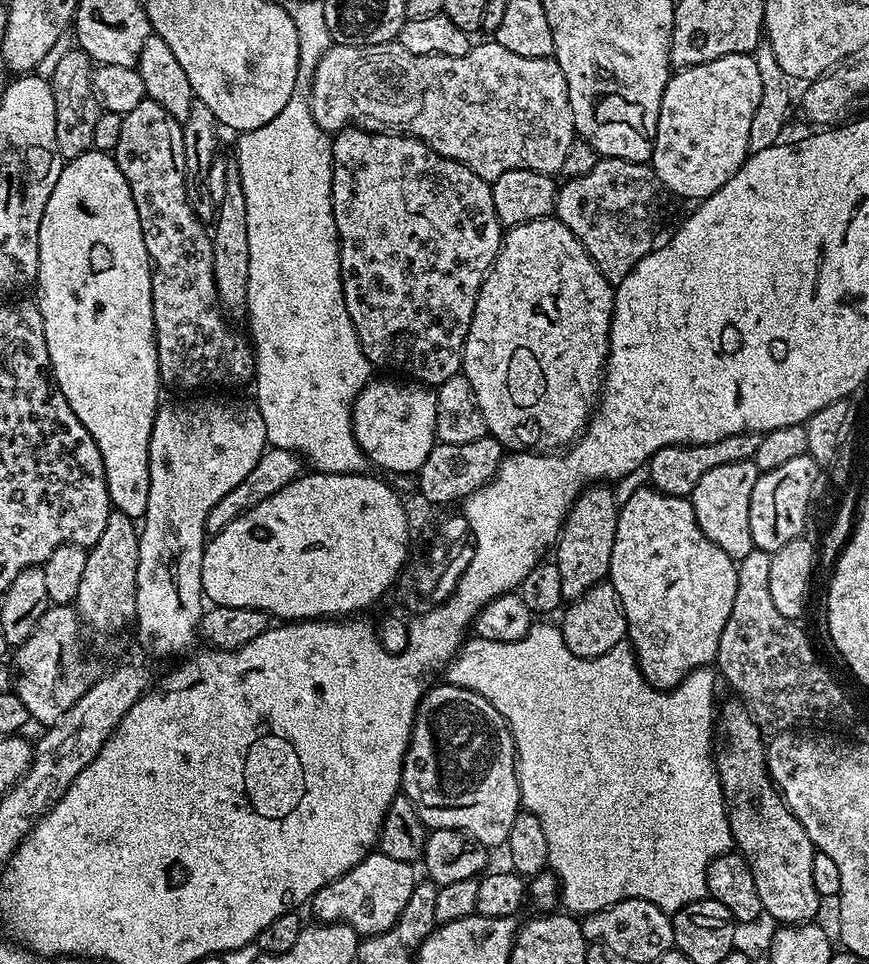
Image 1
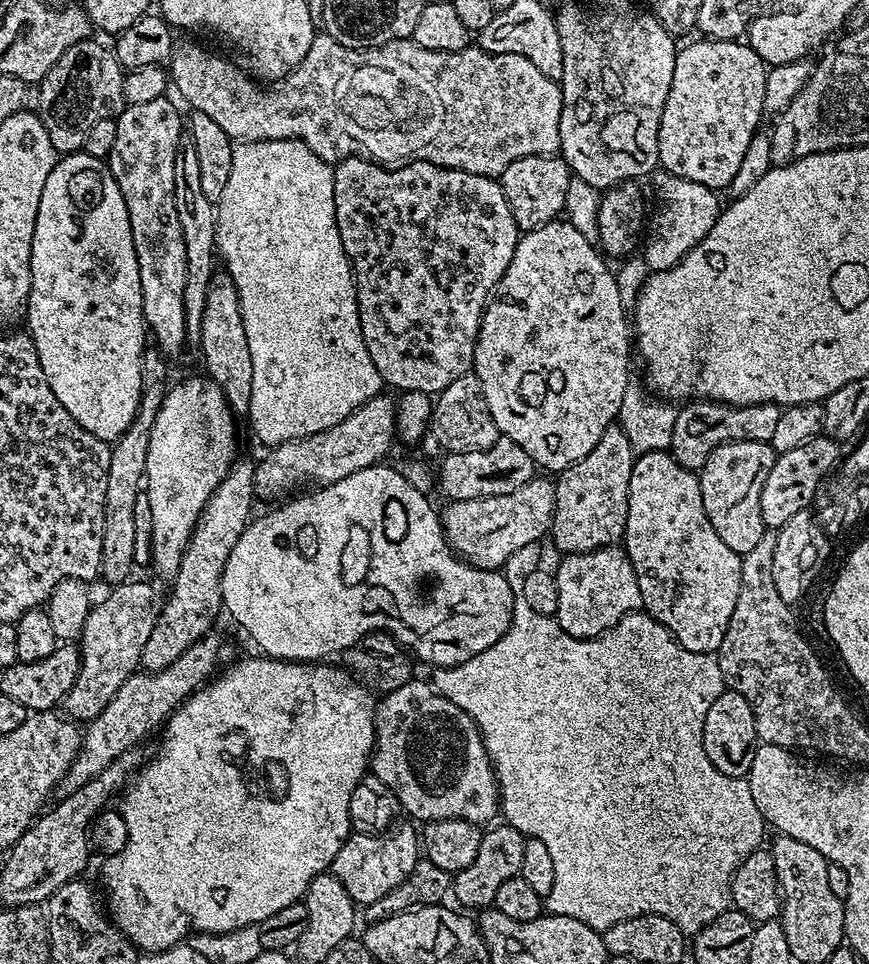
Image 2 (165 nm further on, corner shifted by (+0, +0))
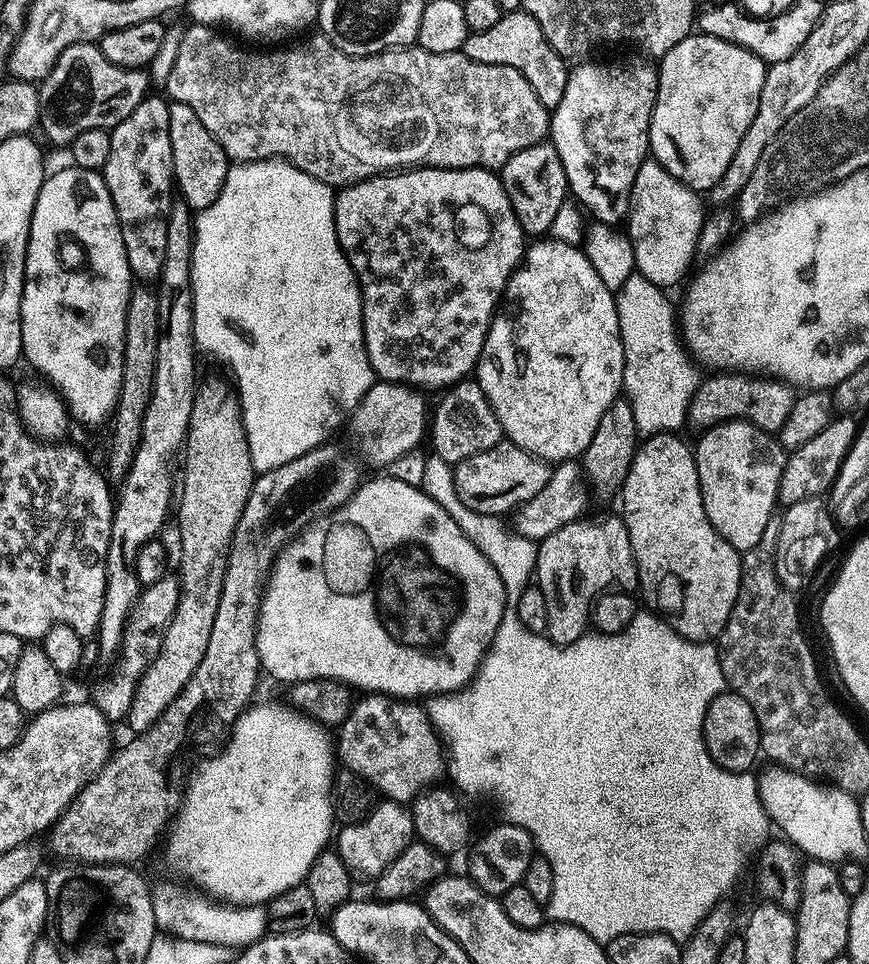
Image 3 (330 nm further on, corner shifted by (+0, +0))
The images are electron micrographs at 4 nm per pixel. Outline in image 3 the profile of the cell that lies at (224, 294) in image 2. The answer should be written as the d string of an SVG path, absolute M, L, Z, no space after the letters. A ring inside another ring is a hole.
M224 388L199 389L196 401L192 404L192 413L188 423L188 435L184 456L184 485L178 488L178 508L180 504L180 597L172 620L160 640L160 648L154 652L143 676L136 684L132 705L126 717L126 725L132 734L142 734L162 718L162 714L178 694L190 682L194 670L198 670L198 662L202 662L202 654L206 654L206 646L210 642L210 630L214 630L214 614L218 610L218 598L222 594L224 567L228 565L228 547L236 527L240 521L243 507L254 479L252 459L248 453L248 439L244 433L242 408Z

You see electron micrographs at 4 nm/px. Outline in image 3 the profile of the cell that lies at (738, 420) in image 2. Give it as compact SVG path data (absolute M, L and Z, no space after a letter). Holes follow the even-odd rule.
M724 370L716 375L720 376L701 379L689 404L686 419L689 425L703 430L723 420L741 419L758 425L764 432L779 433L797 398L793 385L768 374L749 374L744 370Z

